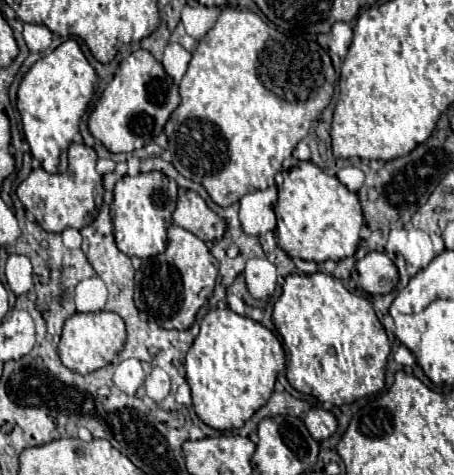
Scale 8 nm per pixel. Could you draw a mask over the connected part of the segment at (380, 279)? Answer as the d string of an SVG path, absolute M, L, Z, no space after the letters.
M371 251L359 259L355 265L355 275L359 285L371 295L389 293L399 283L399 271L395 263L379 251Z

